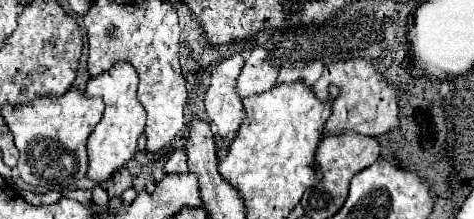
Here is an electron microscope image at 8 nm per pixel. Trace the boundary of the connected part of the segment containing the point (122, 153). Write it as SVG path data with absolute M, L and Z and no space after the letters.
M125 61L119 65L113 65L111 71L101 73L99 77L91 77L87 83L85 95L101 97L105 101L103 119L97 123L97 127L87 139L87 153L89 153L87 177L95 183L109 181L119 169L127 165L129 159L133 159L137 151L137 139L141 137L145 127L145 109L137 101L135 93L137 93L137 73Z

